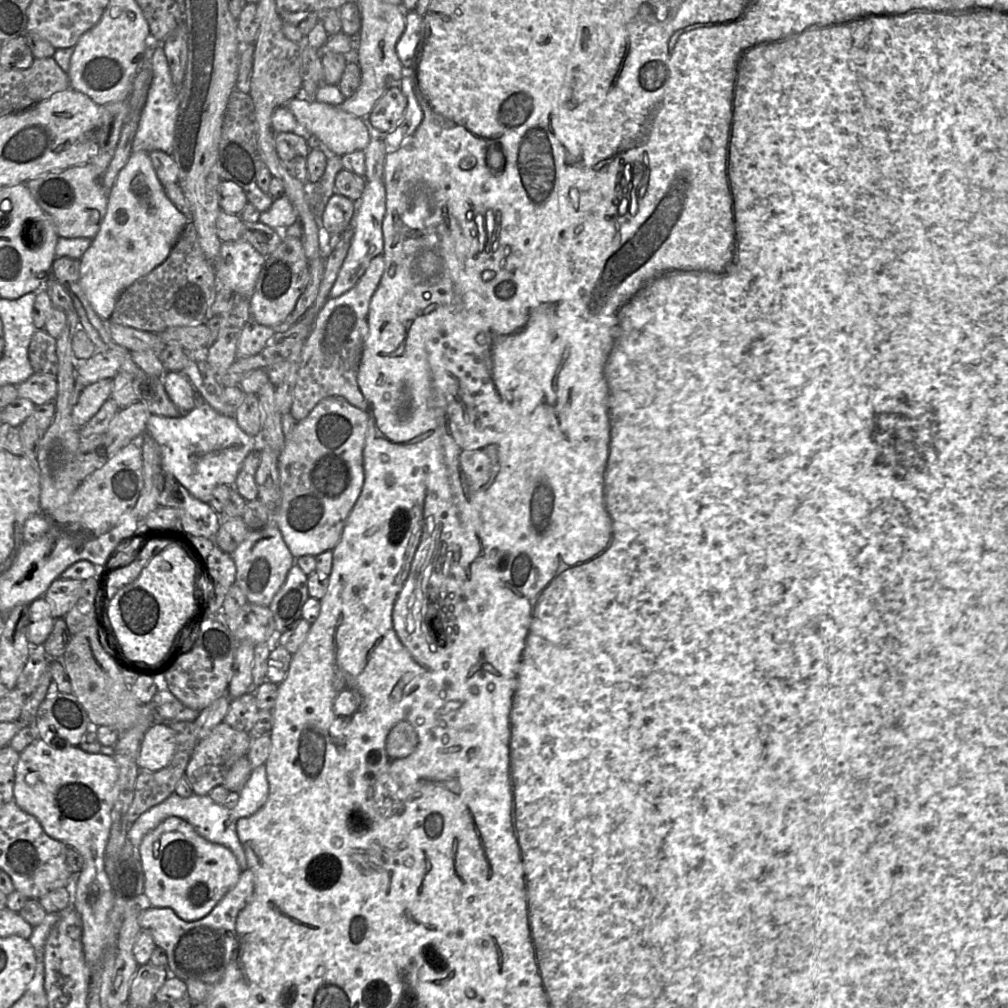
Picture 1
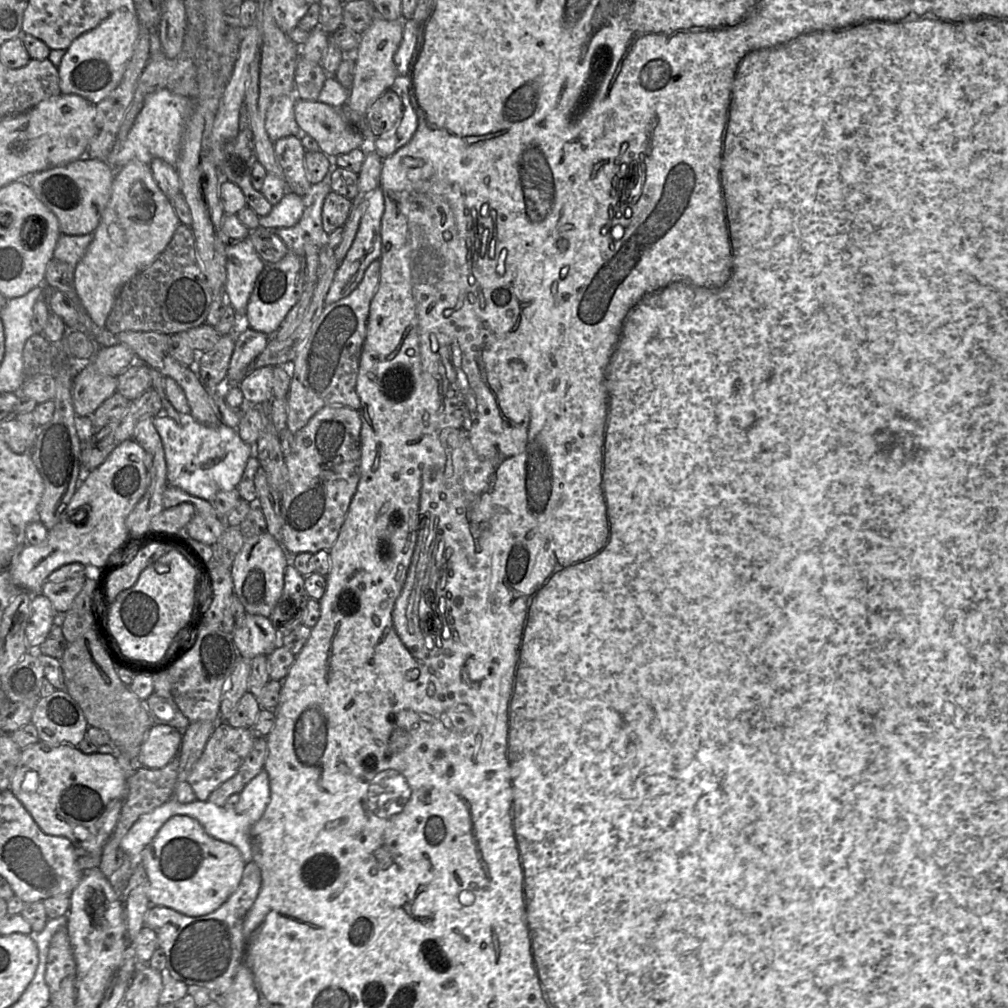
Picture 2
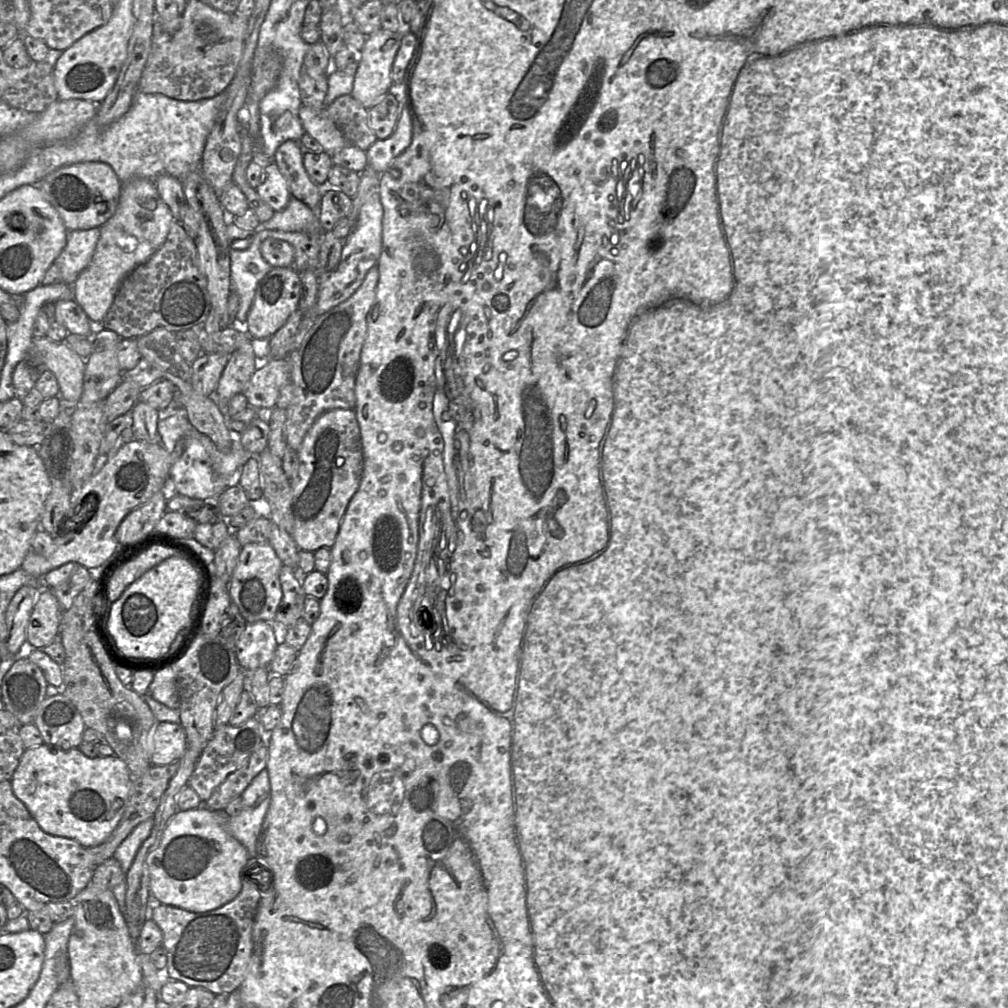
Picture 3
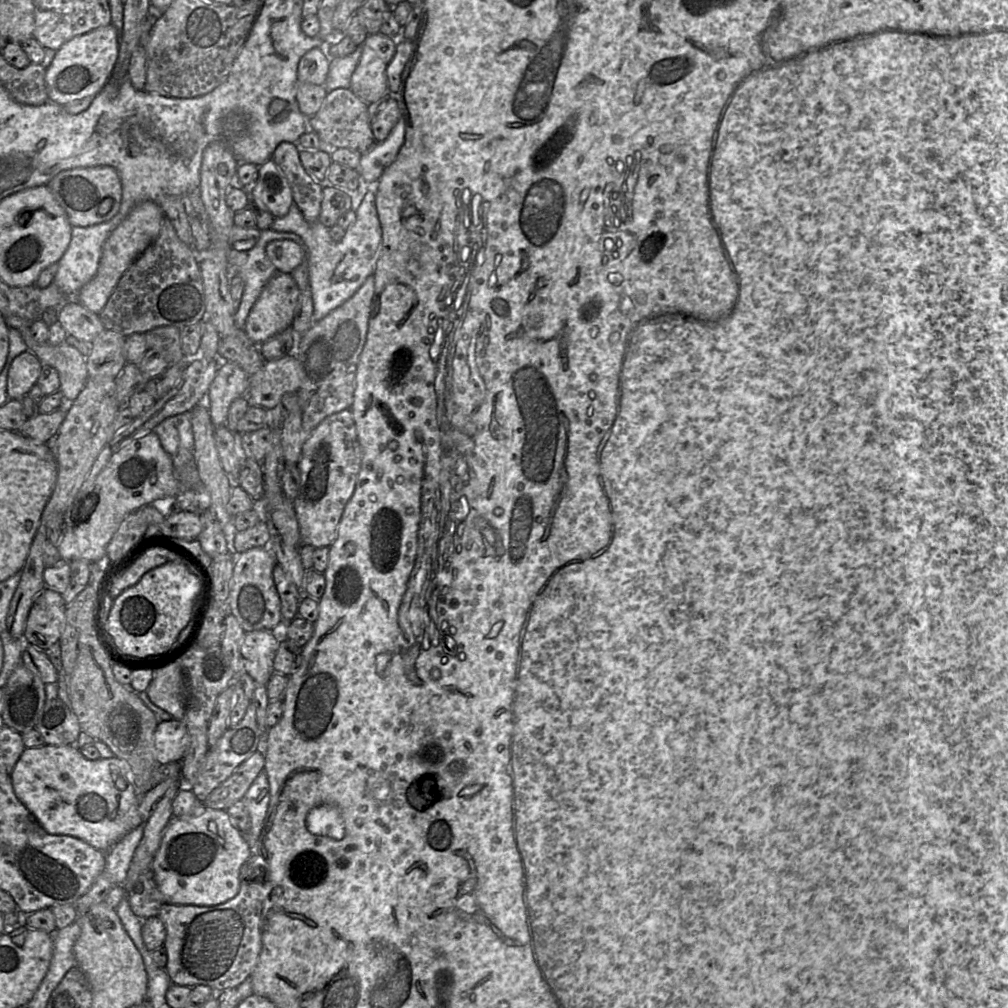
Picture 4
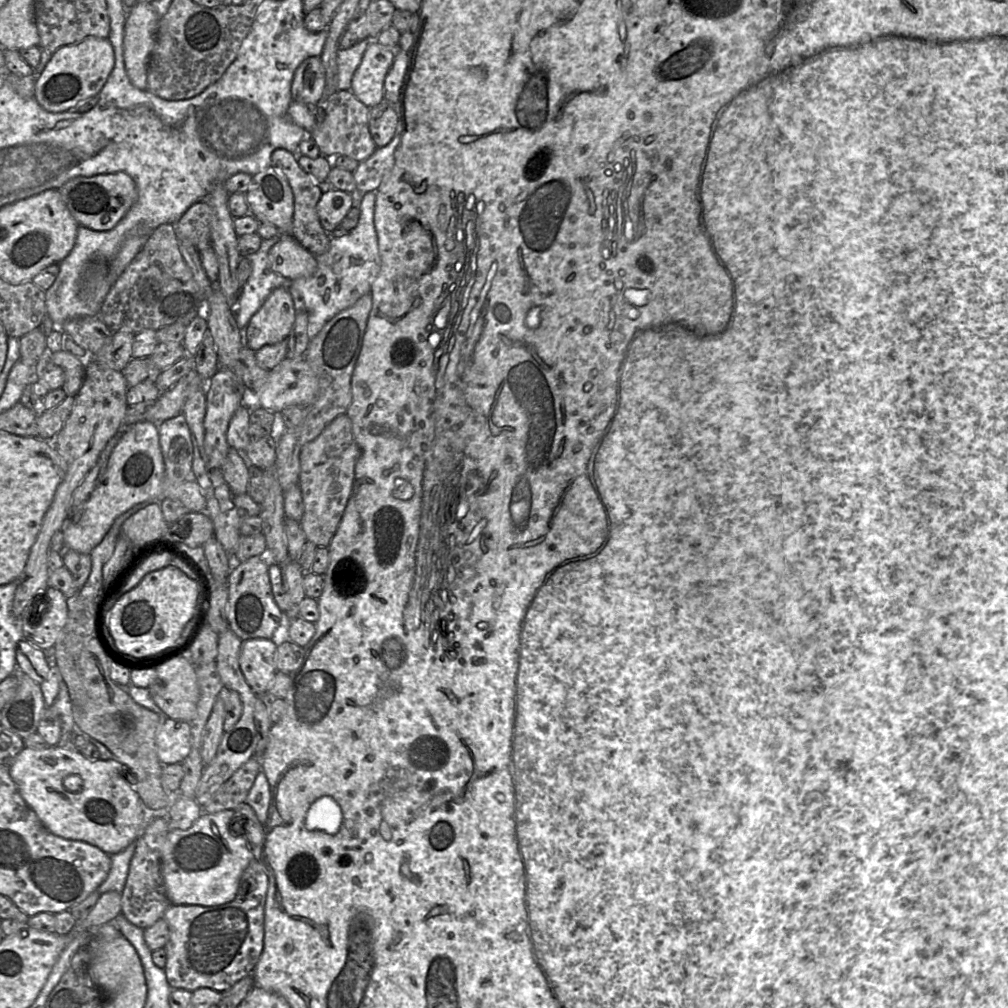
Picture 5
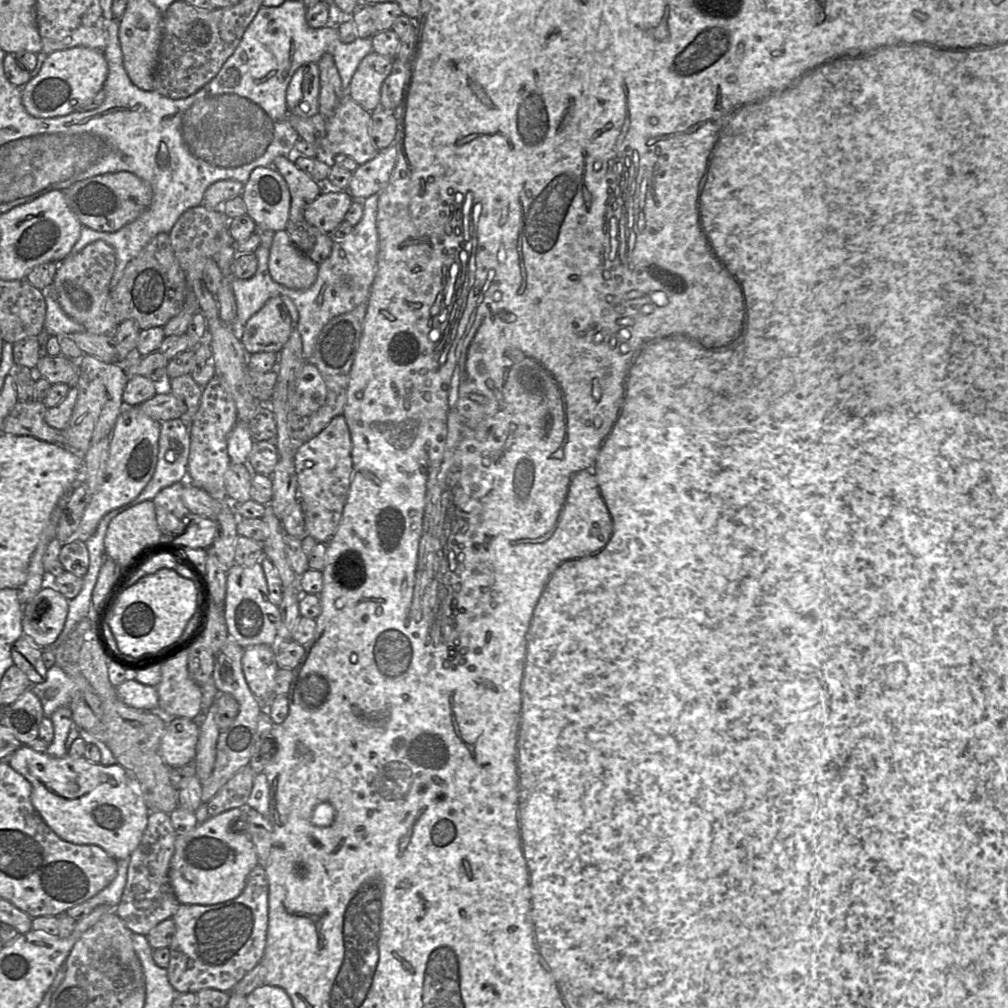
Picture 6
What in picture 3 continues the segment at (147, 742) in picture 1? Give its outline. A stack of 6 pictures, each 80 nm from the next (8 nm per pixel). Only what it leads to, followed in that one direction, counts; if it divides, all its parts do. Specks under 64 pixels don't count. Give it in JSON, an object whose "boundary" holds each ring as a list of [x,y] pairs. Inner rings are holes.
{"boundary":[[[157,722],[152,733],[152,765],[178,762],[187,749],[187,736],[181,724]]]}

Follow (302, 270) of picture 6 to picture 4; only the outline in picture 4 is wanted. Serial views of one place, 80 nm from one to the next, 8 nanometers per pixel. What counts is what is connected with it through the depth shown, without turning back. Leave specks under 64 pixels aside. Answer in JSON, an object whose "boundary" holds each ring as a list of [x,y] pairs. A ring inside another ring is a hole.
{"boundary":[[[274,240],[267,244],[266,255],[278,271],[290,274],[306,259],[307,251],[292,240]]]}

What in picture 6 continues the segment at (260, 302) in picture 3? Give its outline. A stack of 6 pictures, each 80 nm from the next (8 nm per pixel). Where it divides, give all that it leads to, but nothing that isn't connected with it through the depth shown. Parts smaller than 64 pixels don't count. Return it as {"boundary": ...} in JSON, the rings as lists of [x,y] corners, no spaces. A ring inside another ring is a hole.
{"boundary":[[[275,296],[239,330],[239,339],[248,355],[259,352],[279,354],[293,329],[287,307],[281,296]]]}

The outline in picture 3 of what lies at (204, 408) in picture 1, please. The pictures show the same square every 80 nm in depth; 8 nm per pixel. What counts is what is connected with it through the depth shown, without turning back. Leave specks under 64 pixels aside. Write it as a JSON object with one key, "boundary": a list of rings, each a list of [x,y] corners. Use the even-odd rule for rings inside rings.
{"boundary":[[[192,430],[184,439],[182,454],[170,468],[170,488],[173,492],[190,498],[215,501],[225,489],[239,485],[242,468],[251,457],[258,456],[248,453],[238,438],[233,439],[229,449],[221,450],[208,436]]]}

